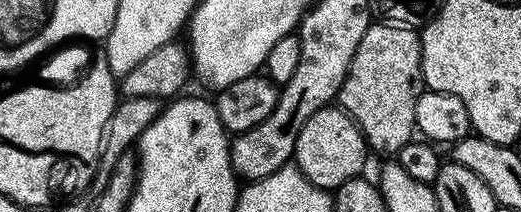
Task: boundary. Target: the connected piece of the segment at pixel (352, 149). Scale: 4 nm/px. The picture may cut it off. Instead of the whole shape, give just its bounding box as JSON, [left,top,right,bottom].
[293,107,371,191]

